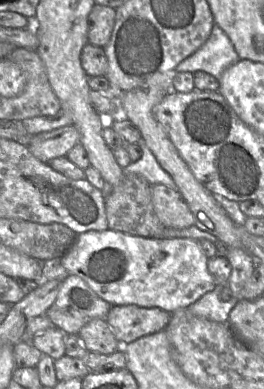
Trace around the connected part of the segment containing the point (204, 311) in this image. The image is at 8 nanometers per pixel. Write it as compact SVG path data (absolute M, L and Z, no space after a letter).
M215 285L214 289L204 294L199 300L187 307L190 313L211 321L228 323L229 315L238 299L231 297L228 301L220 299L220 291L226 285Z

